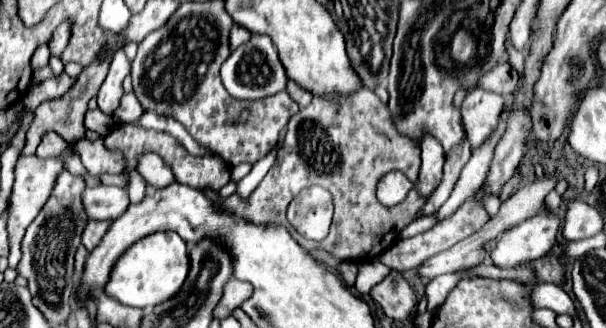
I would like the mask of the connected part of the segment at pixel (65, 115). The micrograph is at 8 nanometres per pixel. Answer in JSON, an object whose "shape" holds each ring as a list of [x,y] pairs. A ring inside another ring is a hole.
{"shape":[[[110,54],[104,58],[104,60],[98,60],[96,64],[90,64],[84,68],[84,72],[78,76],[76,80],[76,86],[64,94],[64,98],[58,98],[58,100],[48,100],[48,102],[42,102],[36,110],[34,110],[34,118],[32,118],[32,124],[26,132],[26,146],[22,150],[22,154],[34,154],[34,148],[38,146],[40,138],[44,136],[44,132],[56,132],[60,134],[66,142],[72,142],[74,138],[76,140],[82,140],[84,138],[84,114],[86,114],[86,104],[88,100],[98,92],[98,84],[96,88],[88,88],[88,82],[96,82],[98,78],[104,82],[104,76],[108,72],[108,66],[110,66]],[[88,92],[88,94],[84,94]],[[78,108],[78,110],[76,110]],[[76,134],[76,136],[72,136]]]}

